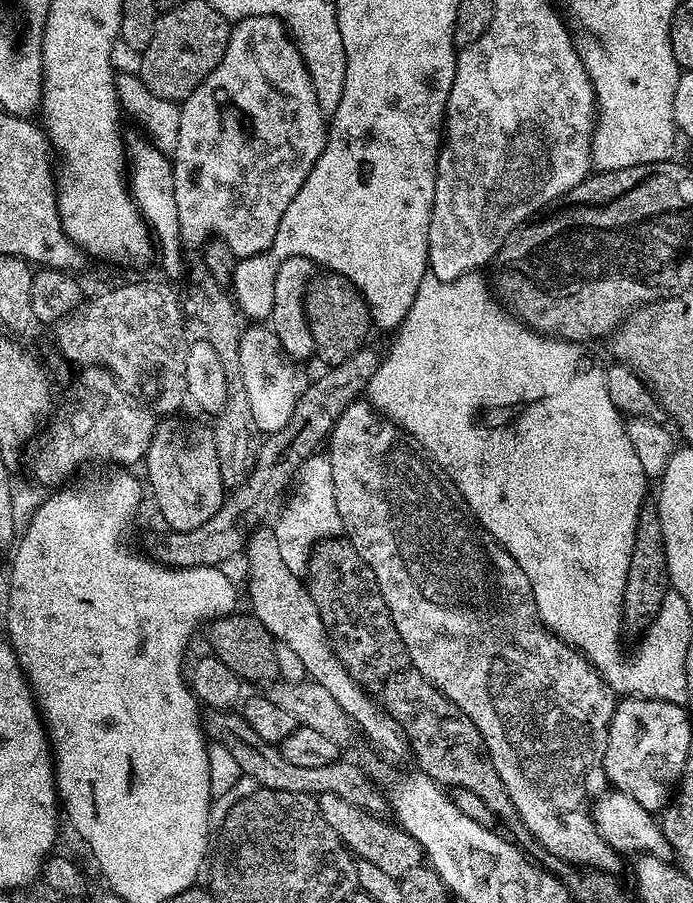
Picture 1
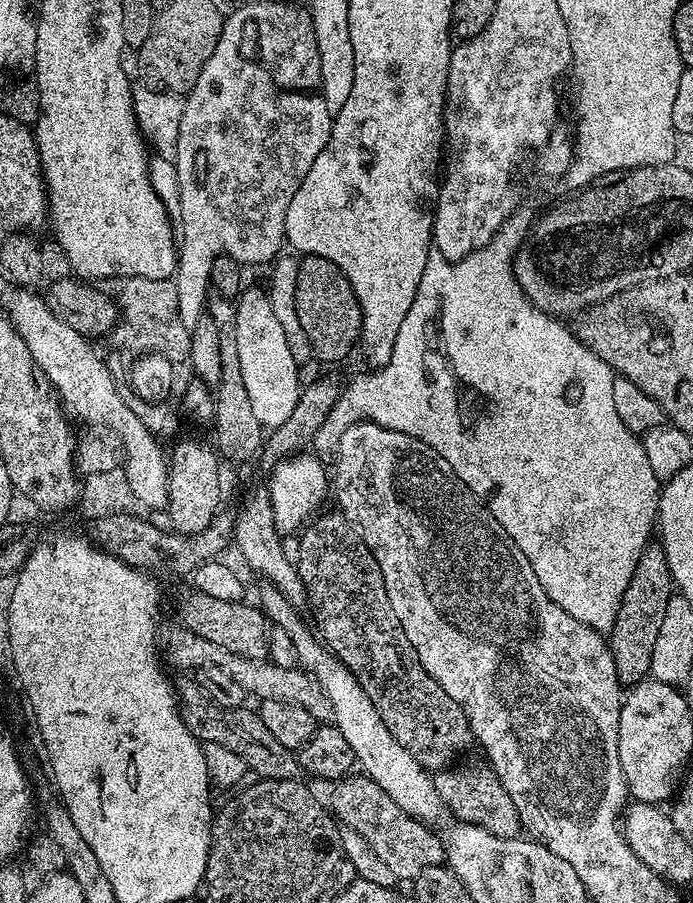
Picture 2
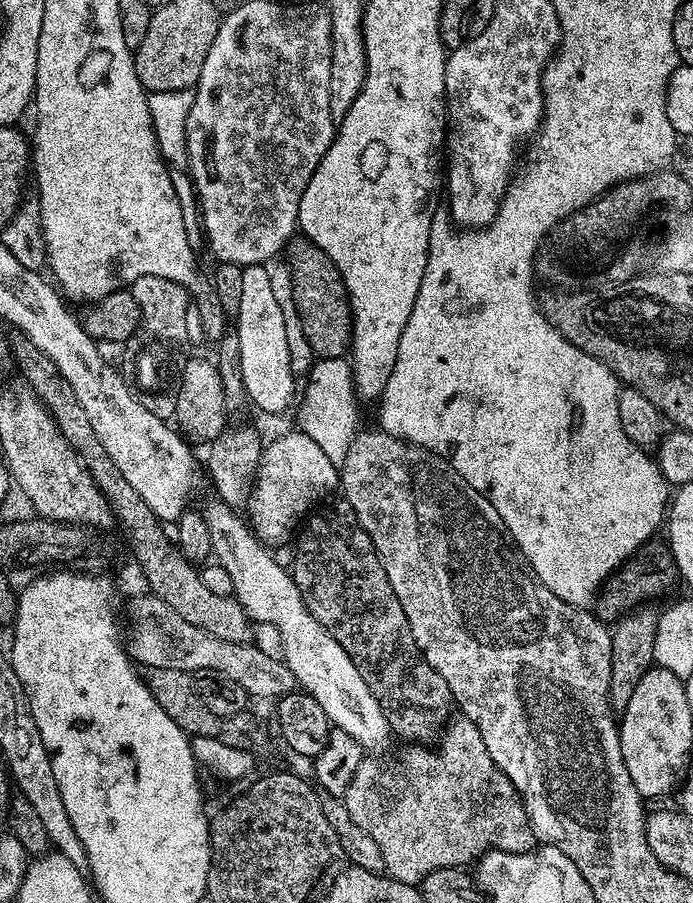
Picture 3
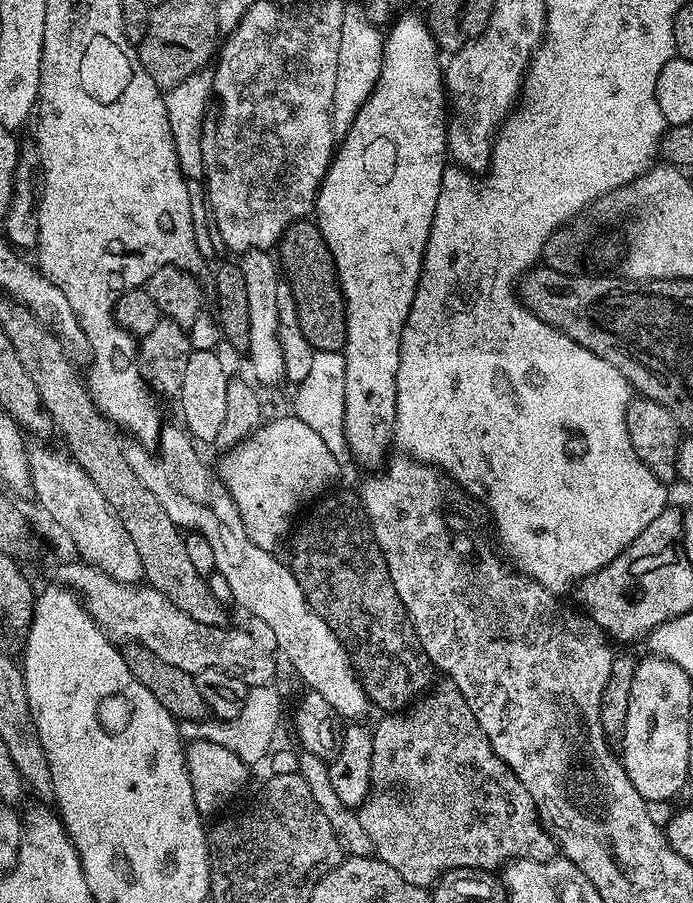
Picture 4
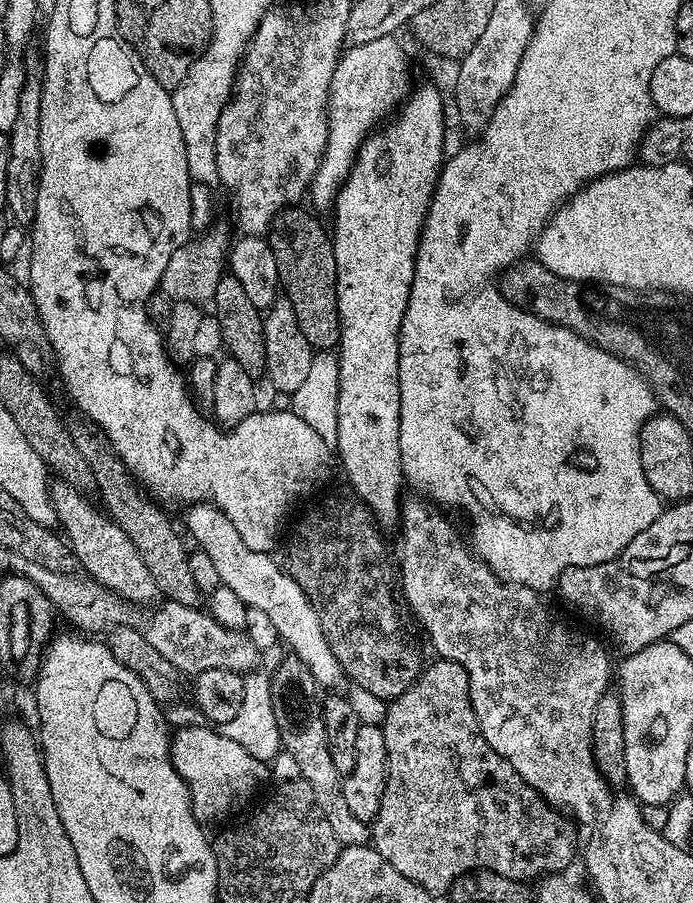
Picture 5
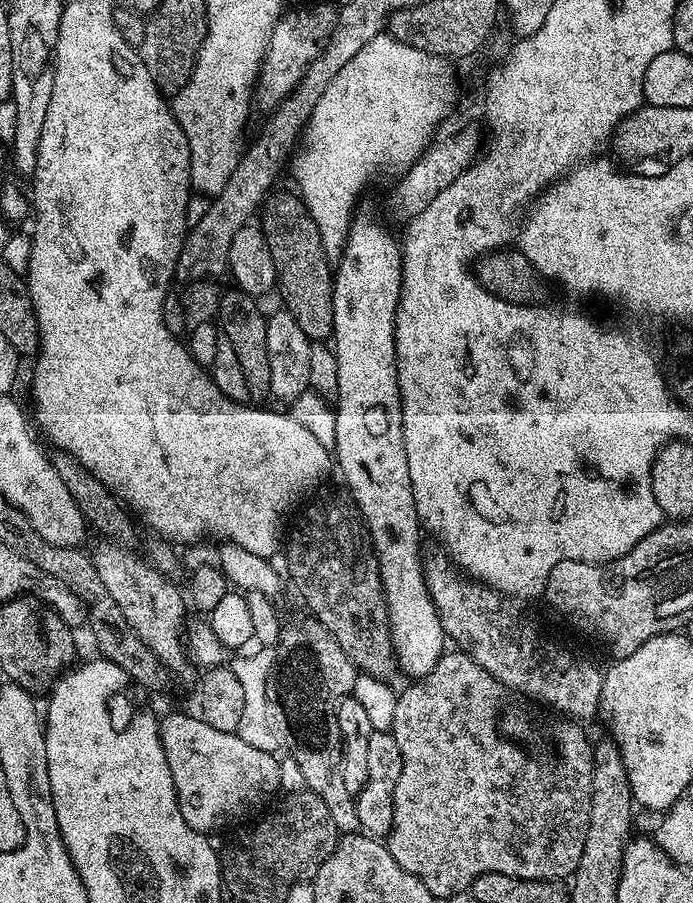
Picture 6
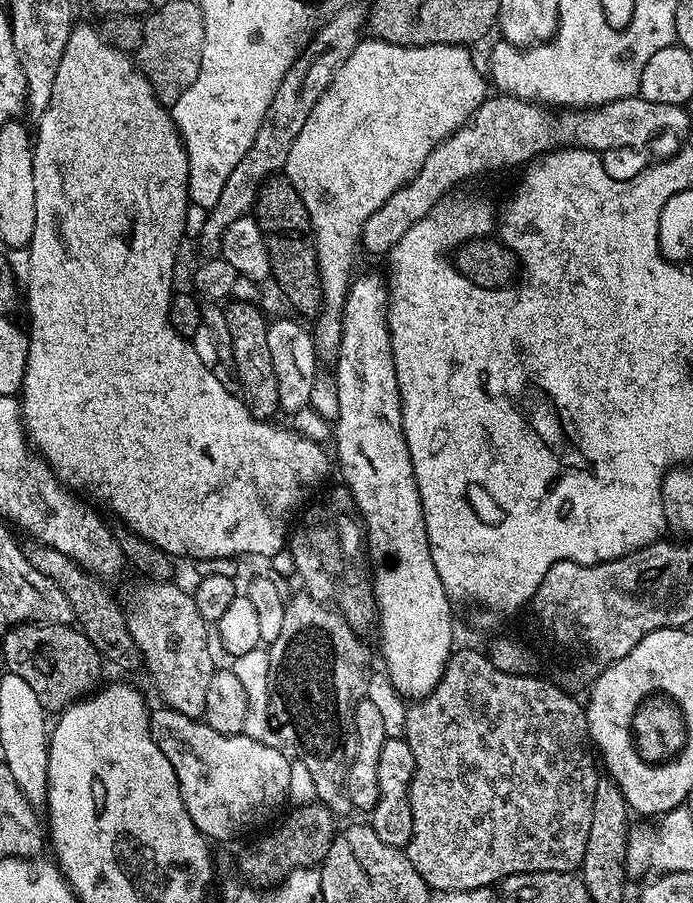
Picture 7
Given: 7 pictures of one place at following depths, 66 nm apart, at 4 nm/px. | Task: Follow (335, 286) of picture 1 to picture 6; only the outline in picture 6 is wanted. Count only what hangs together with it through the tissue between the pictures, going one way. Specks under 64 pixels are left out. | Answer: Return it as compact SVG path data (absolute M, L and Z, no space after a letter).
M278 192L265 199L262 211L258 216L258 226L264 231L266 246L270 246L270 258L274 258L276 288L278 293L280 292L281 298L284 299L283 307L294 318L294 322L298 322L298 326L302 326L302 334L306 334L313 342L331 341L334 330L334 302L332 301L334 268L322 246L322 234L314 222L314 218L310 218L310 210L306 210L304 201L300 199L299 195L292 193L291 196L288 192Z

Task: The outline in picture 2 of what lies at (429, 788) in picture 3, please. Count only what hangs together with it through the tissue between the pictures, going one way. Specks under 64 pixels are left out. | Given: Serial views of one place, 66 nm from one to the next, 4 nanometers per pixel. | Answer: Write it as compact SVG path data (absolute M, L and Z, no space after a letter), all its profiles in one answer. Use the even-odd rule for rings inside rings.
M468 764L465 768L456 766L451 770L435 773L434 779L440 800L451 815L452 812L456 815L457 821L484 828L498 838L517 839L522 832L518 810L514 802L510 802L510 794L506 794L491 767L481 764ZM352 774L339 781L332 792L330 812L341 825L358 830L370 846L374 846L374 854L394 870L397 881L411 882L426 866L444 864L446 860L446 844L435 836L433 829L421 820L406 814L390 798L390 794L382 791L369 776Z

